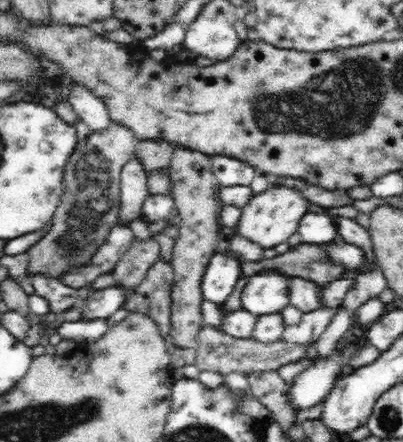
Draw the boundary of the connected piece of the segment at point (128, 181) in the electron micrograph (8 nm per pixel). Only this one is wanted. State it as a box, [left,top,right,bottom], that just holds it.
[118,158,148,226]

